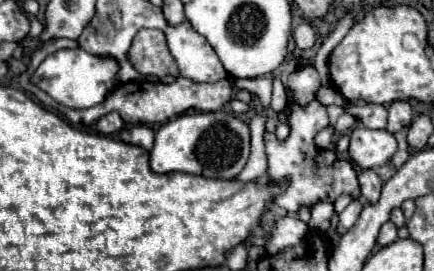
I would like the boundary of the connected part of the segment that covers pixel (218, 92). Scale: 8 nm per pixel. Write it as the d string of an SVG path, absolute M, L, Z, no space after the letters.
M51 40L51 42L45 42L43 46L39 46L33 54L31 54L31 60L29 60L29 66L27 70L19 76L19 84L31 92L39 102L43 102L45 106L61 112L63 116L67 116L75 126L89 126L93 122L97 122L101 116L109 114L109 112L119 112L121 118L127 122L127 124L165 124L167 120L171 120L173 116L179 116L187 110L201 110L201 112L215 112L219 108L223 108L229 100L231 100L231 94L233 94L233 86L231 86L231 80L225 78L225 80L219 80L219 82L213 82L213 84L195 84L187 78L179 78L179 74L175 72L175 82L171 84L161 84L161 82L151 82L151 80L135 80L135 82L127 82L127 84L119 84L117 90L113 90L101 104L93 106L93 108L85 108L85 110L75 110L75 108L67 108L59 102L55 102L51 96L47 96L43 90L39 90L37 86L31 84L31 74L35 72L35 64L39 64L47 54L53 54L57 50L63 50L63 48L75 48L77 42L75 40Z

